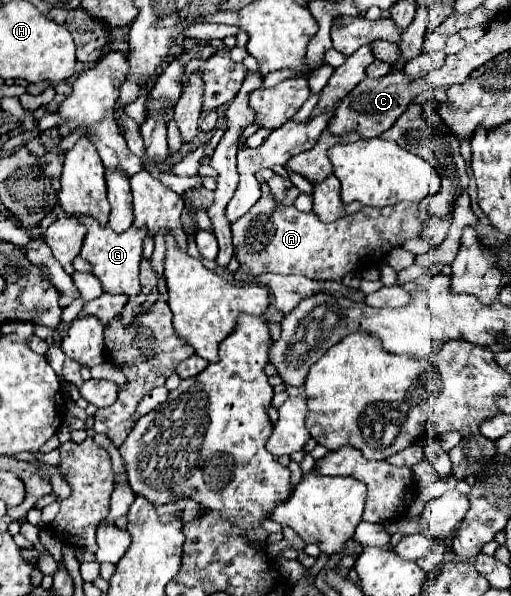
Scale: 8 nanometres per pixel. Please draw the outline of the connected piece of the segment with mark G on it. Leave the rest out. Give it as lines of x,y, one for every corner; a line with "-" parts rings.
77,216
79,222
87,228
87,234
83,238
83,248
81,248
81,258
91,262
93,266
93,276
97,276
103,284
103,290
109,294
119,294
125,292
129,296
135,296
141,292
141,282
139,282
139,260
143,254
143,230
137,230
131,226
123,234
115,234
111,226
101,226
97,220
89,216

